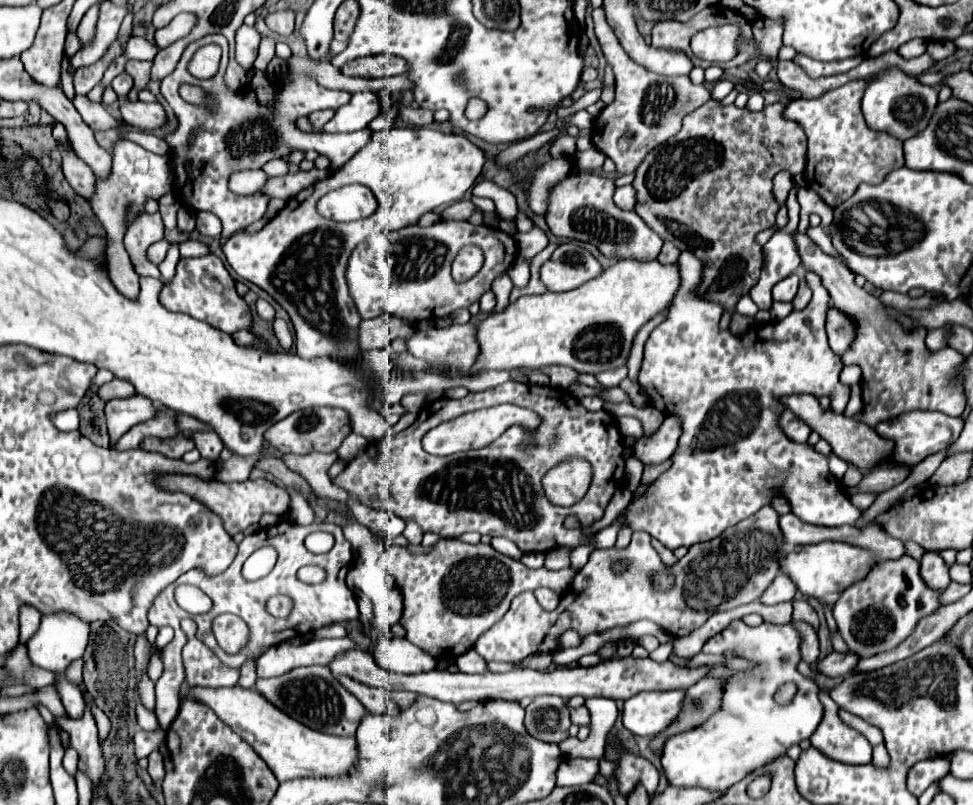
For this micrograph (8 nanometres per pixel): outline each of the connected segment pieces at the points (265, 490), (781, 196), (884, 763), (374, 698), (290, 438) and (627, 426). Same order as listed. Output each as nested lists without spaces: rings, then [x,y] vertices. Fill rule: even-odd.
[[[166,475],[160,479],[160,485],[172,489],[172,491],[184,491],[208,505],[216,515],[222,517],[224,529],[228,529],[230,535],[244,531],[250,525],[256,525],[262,515],[274,513],[276,517],[282,517],[290,511],[290,495],[286,489],[266,481],[266,479],[248,479],[242,483],[222,483],[222,481],[200,481],[198,477],[190,475]]]
[[[782,171],[782,173],[778,173],[774,177],[774,197],[776,197],[776,201],[780,205],[784,205],[784,201],[786,201],[786,197],[788,197],[792,187],[794,187],[794,183],[792,183],[792,175],[790,173]]]
[[[884,745],[874,747],[874,759],[872,759],[872,763],[876,767],[888,767],[890,765],[890,755],[888,755],[888,751],[886,751]]]
[[[342,675],[340,683],[370,711],[374,714],[398,715],[400,709],[398,705],[390,703],[386,697],[386,689],[368,687],[368,685],[360,685],[358,681],[352,681],[350,677]]]
[[[310,407],[310,409],[296,411],[292,415],[288,415],[286,419],[278,421],[276,425],[272,425],[268,429],[268,433],[264,435],[264,439],[272,447],[276,447],[280,453],[296,453],[296,455],[308,455],[308,453],[314,453],[314,451],[334,453],[350,431],[352,431],[350,417],[348,417],[348,413],[344,409]]]
[[[628,419],[622,423],[622,433],[630,433],[636,439],[640,439],[644,435],[644,429],[642,429],[642,423],[638,419]]]

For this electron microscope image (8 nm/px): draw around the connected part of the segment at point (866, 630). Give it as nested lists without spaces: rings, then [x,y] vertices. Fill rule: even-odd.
[[[904,555],[894,561],[878,563],[864,581],[850,585],[834,603],[832,615],[848,649],[864,659],[892,651],[904,639],[908,639],[920,619],[936,613],[942,607],[940,595],[942,591],[930,589],[924,583],[920,575],[920,561]]]

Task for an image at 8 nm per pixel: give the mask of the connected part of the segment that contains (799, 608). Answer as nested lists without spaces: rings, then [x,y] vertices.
[[[802,599],[800,601],[794,601],[794,615],[792,615],[792,619],[812,623],[818,629],[818,615],[812,609],[812,605],[808,605],[808,601],[802,601]]]

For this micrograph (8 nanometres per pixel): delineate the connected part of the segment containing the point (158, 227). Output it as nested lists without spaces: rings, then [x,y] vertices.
[[[144,213],[144,217],[140,217],[140,221],[136,221],[136,225],[132,225],[132,229],[128,229],[128,233],[124,237],[124,245],[126,245],[126,251],[130,255],[130,261],[132,261],[138,277],[160,275],[158,267],[148,259],[146,251],[154,241],[160,241],[162,237],[164,237],[164,225],[160,219],[160,213],[156,213],[156,215]]]

